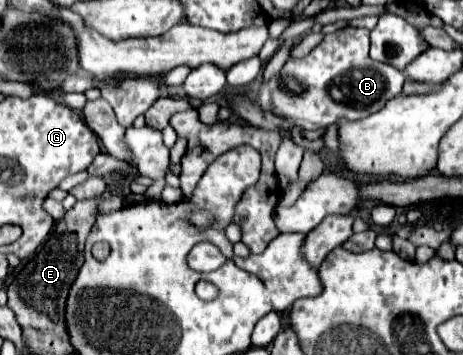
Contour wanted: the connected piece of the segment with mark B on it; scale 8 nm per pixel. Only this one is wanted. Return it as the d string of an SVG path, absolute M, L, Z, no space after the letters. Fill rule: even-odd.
M348 25L326 35L306 57L288 59L282 71L260 87L256 101L262 109L288 119L302 129L324 129L342 117L352 121L364 119L396 97L406 81L404 73L396 71L396 67L370 59L368 45L368 29Z

